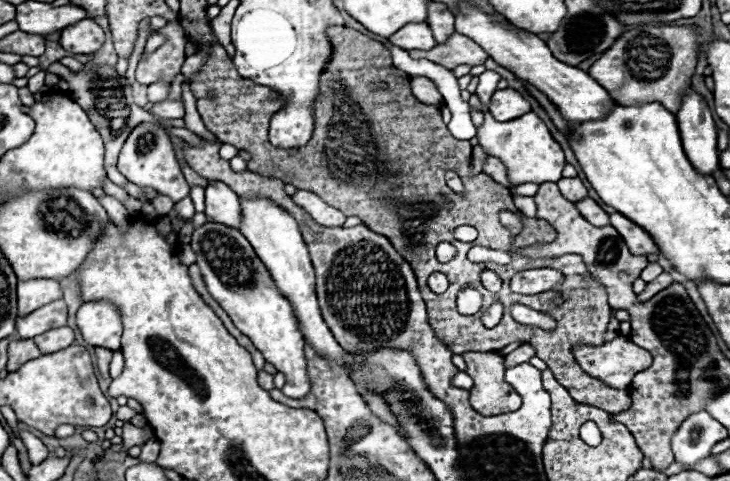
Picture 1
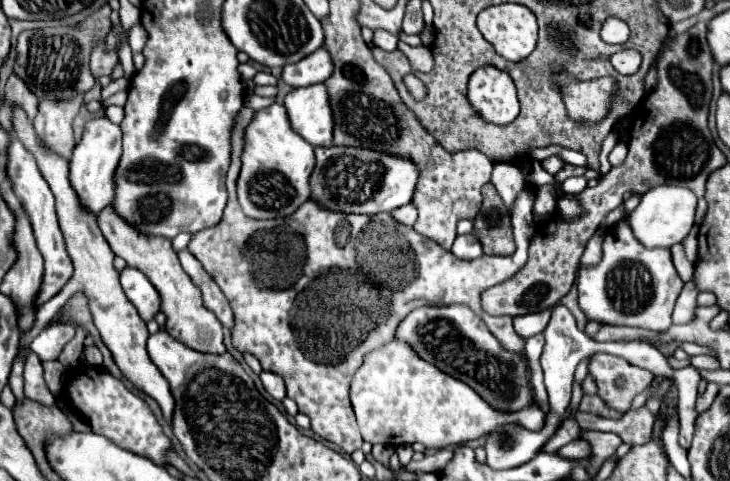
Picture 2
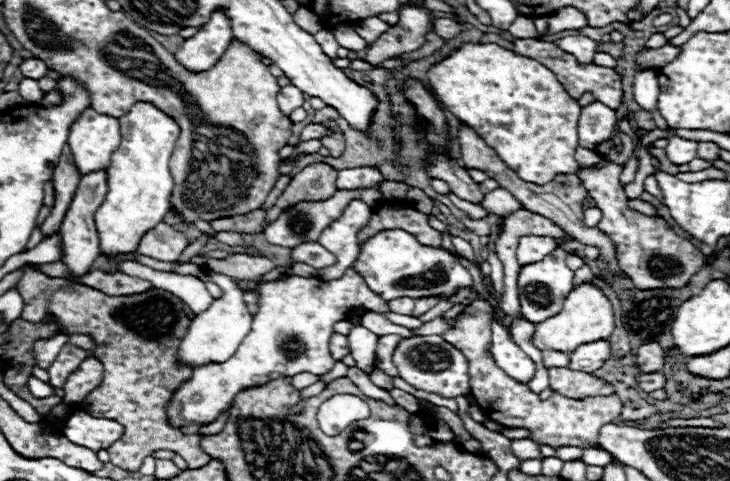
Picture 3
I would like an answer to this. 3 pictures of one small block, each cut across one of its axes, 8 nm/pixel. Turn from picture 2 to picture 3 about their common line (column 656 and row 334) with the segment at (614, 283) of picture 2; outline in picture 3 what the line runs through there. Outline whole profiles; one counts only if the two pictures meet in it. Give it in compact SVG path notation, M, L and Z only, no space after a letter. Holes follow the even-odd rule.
M352 268L346 270L346 274L338 280L318 280L318 278L302 278L302 276L288 276L286 280L276 280L276 282L260 282L258 280L238 280L234 282L240 288L256 288L258 286L258 312L252 322L250 334L244 338L244 342L238 346L236 354L222 362L222 364L204 364L192 372L192 378L188 382L182 382L180 388L174 392L170 404L168 404L168 420L172 426L182 428L186 424L200 424L208 426L212 424L226 408L232 406L234 396L240 390L260 386L264 382L272 382L280 376L296 376L300 372L312 372L312 374L326 374L334 366L334 358L328 350L328 340L334 332L334 324L340 322L342 318L348 318L352 308L362 306L366 296L368 296L368 286L360 274L356 274Z

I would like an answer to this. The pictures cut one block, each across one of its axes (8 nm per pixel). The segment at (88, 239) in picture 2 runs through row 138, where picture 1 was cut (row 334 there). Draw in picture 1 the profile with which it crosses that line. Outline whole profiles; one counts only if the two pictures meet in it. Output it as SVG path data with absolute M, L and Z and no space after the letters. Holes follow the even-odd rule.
M54 300L42 308L34 310L32 314L18 318L16 330L18 330L20 338L34 338L38 334L44 334L46 330L66 326L66 320L68 320L68 308L66 308L64 300Z

